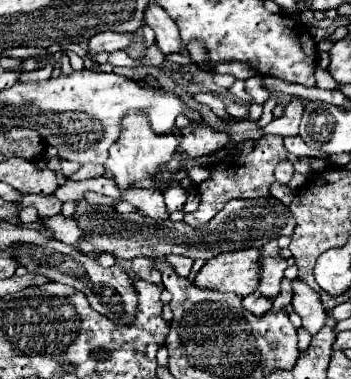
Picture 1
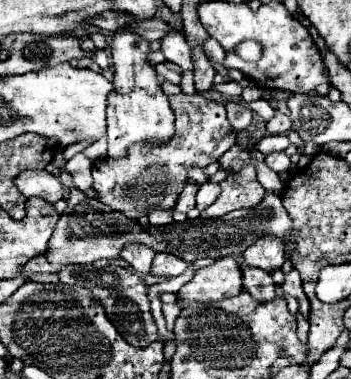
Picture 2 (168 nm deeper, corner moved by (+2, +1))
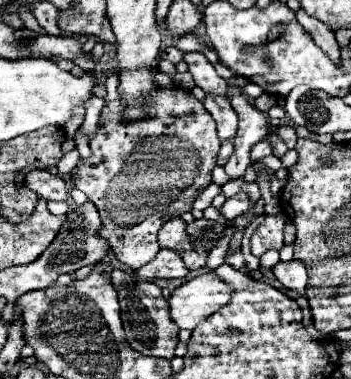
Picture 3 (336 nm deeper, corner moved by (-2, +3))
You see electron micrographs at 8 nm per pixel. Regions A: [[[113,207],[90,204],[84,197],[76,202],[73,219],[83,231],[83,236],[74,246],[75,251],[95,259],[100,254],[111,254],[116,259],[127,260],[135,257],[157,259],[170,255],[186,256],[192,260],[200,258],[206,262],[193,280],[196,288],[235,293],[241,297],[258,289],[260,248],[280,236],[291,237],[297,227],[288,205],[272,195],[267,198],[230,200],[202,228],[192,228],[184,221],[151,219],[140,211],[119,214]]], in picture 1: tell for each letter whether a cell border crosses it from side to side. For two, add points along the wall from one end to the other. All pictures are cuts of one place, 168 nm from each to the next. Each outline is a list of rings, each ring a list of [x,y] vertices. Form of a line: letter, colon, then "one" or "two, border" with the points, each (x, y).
A: two, border (259, 249), (251, 247), (242, 250), (226, 251), (223, 254), (205, 260)

